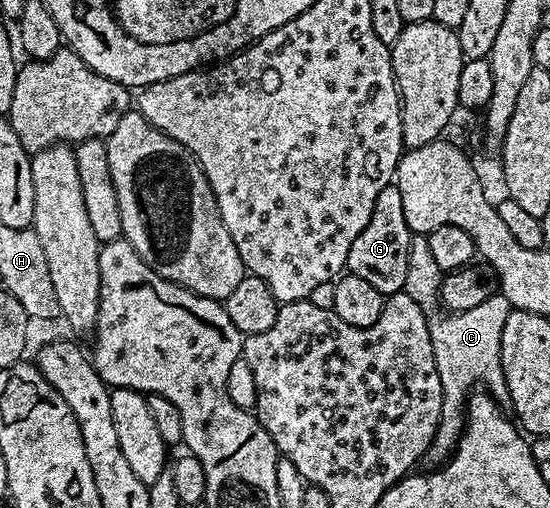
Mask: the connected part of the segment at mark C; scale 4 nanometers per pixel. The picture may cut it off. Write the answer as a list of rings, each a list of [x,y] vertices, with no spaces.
[[[413,237],[410,248],[410,264],[406,264],[406,284],[403,293],[410,296],[410,300],[420,305],[422,312],[428,318],[430,340],[434,344],[434,360],[438,364],[438,380],[442,380],[442,416],[432,438],[430,448],[422,459],[428,468],[439,468],[452,456],[456,445],[460,443],[460,435],[464,433],[466,425],[466,407],[474,388],[481,382],[483,389],[491,394],[497,402],[508,402],[508,389],[500,363],[502,352],[502,328],[506,328],[506,316],[510,316],[512,305],[506,296],[494,292],[478,308],[458,310],[447,316],[442,309],[440,300],[440,284],[442,272],[430,252],[427,237]]]

